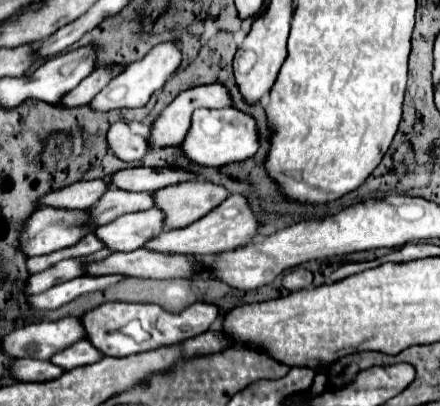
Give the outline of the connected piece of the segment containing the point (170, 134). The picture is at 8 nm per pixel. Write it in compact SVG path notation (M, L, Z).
M222 83L192 87L180 93L154 121L152 133L150 133L150 145L152 147L178 145L186 137L192 123L192 113L196 109L200 107L224 109L230 105L232 105L230 89Z

